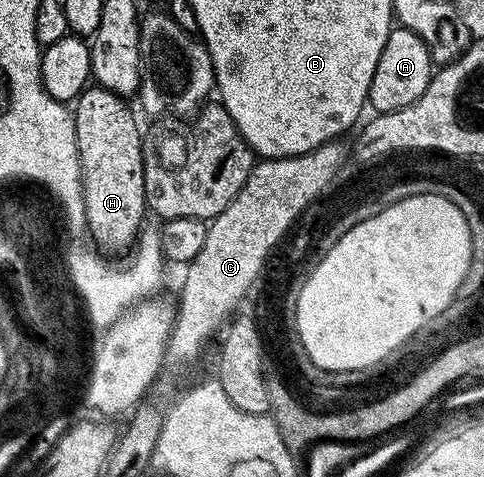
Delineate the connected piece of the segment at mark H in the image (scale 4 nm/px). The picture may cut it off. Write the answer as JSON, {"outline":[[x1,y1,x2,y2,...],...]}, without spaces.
{"outline":[[89,86,74,101,76,141,80,155,80,177,84,183,84,219,87,231,92,231,95,247,108,252,124,252,135,245,141,231,146,205,144,202,145,141,140,141,140,128,127,108,125,97,99,86]]}

